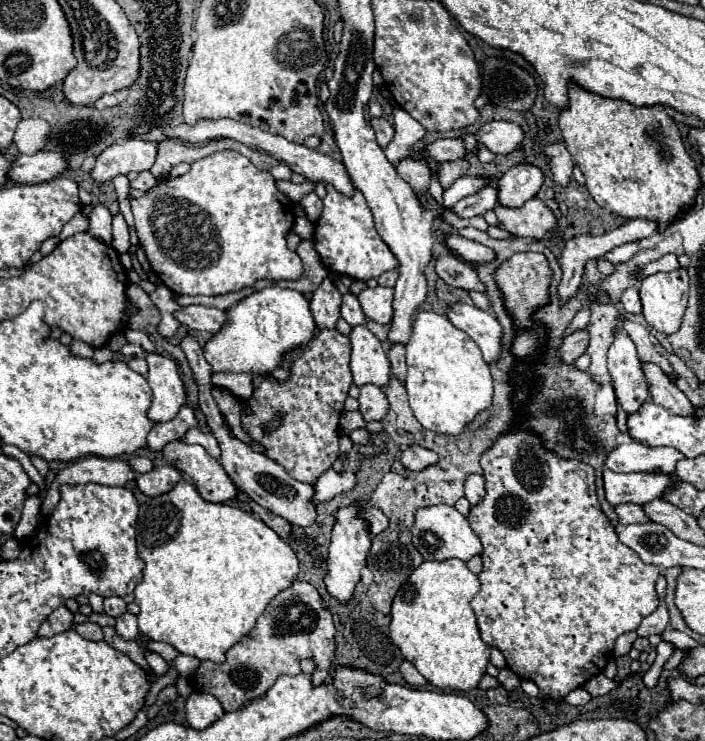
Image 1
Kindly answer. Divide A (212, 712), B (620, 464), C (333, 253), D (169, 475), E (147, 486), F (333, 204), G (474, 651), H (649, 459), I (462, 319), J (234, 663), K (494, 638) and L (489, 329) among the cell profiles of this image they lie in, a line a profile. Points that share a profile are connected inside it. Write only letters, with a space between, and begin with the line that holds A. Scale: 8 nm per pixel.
A
B H
C F
D E
G
I L
J
K

